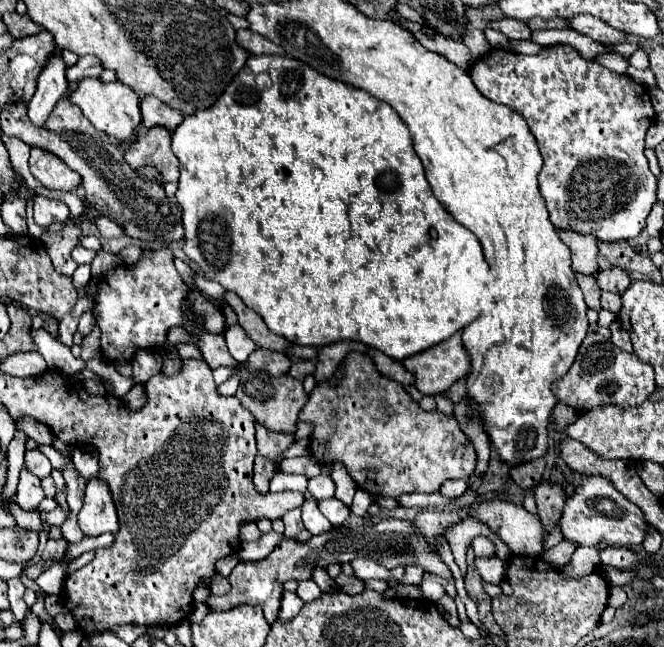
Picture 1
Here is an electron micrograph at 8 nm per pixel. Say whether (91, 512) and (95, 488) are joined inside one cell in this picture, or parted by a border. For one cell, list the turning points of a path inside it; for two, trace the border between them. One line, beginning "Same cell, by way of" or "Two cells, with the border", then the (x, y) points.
Same cell, by way of (93, 500)

